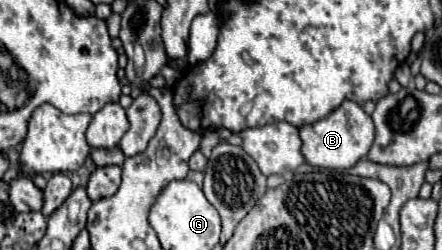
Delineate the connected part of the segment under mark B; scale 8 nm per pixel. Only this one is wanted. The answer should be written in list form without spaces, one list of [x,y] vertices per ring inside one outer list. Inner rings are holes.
[[[343,101],[331,115],[303,125],[299,133],[303,139],[303,155],[307,163],[323,169],[349,169],[369,153],[375,129],[371,117],[355,101]]]

